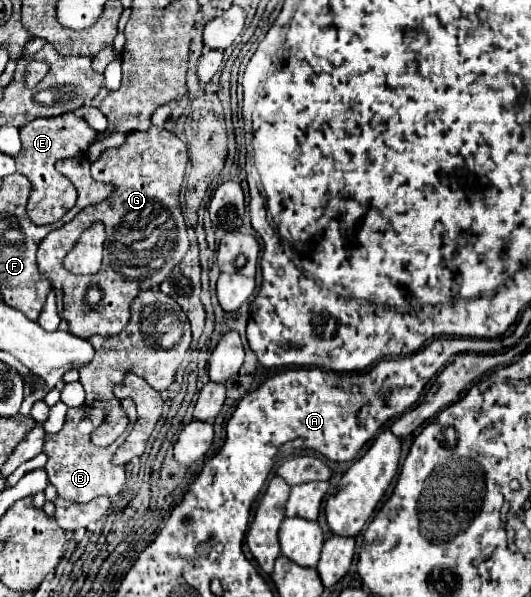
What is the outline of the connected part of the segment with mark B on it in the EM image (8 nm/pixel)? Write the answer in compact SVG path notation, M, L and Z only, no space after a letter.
M86 406L68 408L64 428L58 434L48 434L46 442L44 442L44 452L48 454L48 462L46 462L48 480L56 486L58 494L64 500L71 502L88 502L88 500L94 500L96 496L112 498L126 482L124 468L114 466L110 462L112 454L126 440L126 436L120 436L114 444L110 444L106 448L96 448L90 440L90 432L94 432L104 422L106 412L98 410L98 408L90 408L90 418L84 418L82 416L84 408Z

